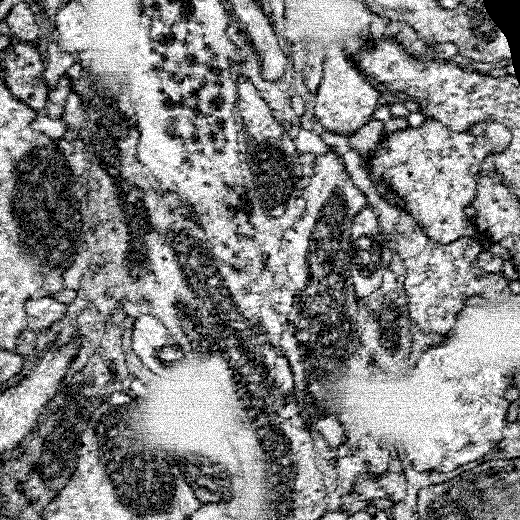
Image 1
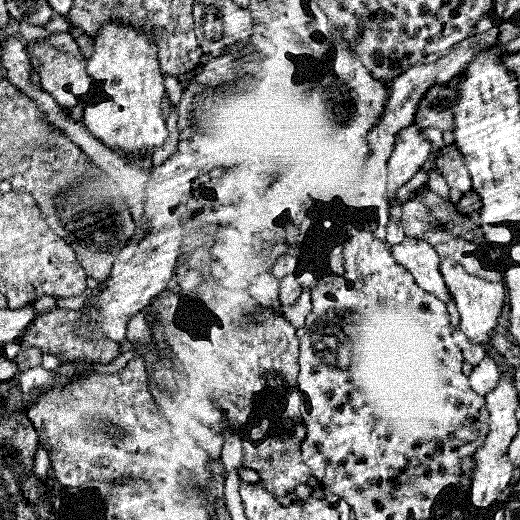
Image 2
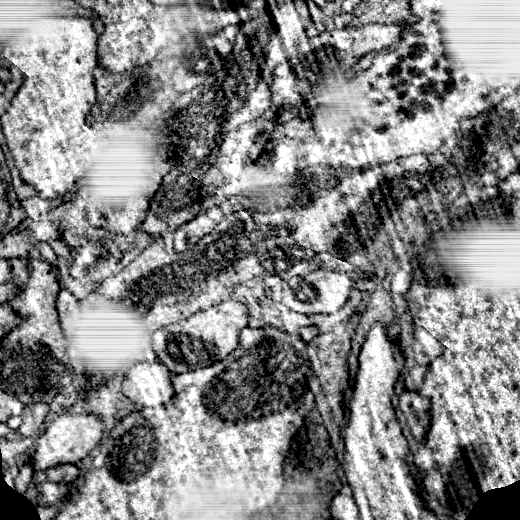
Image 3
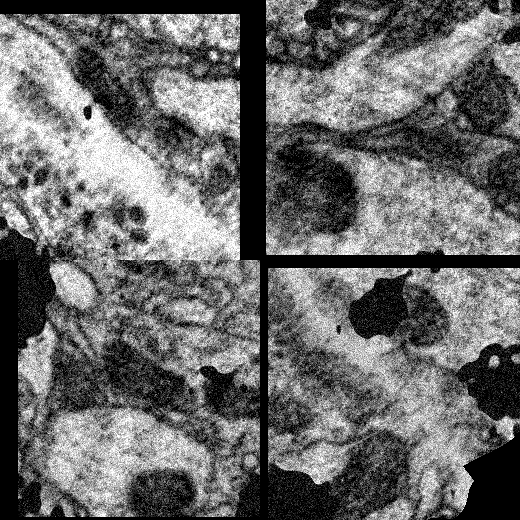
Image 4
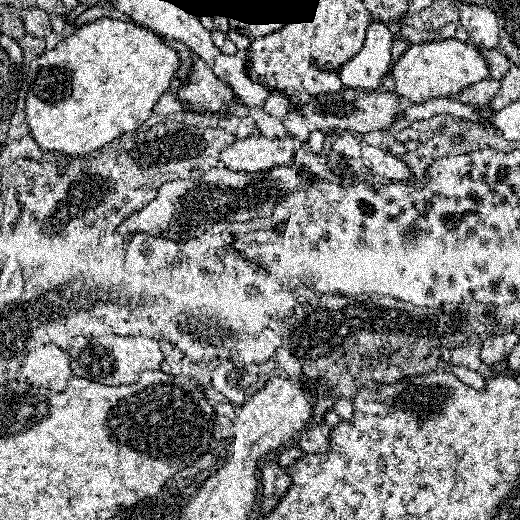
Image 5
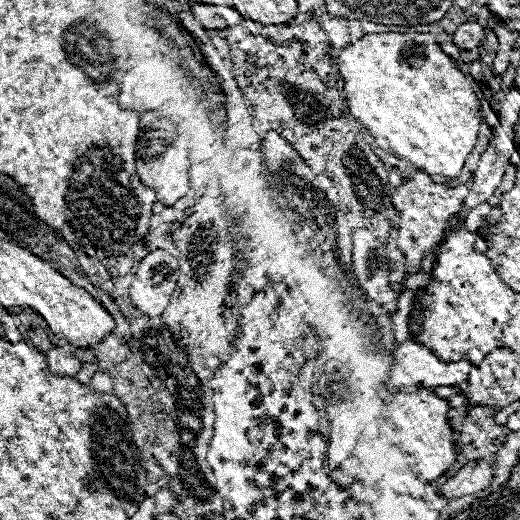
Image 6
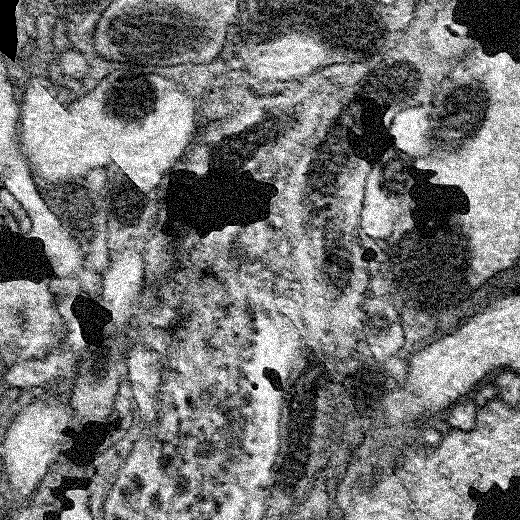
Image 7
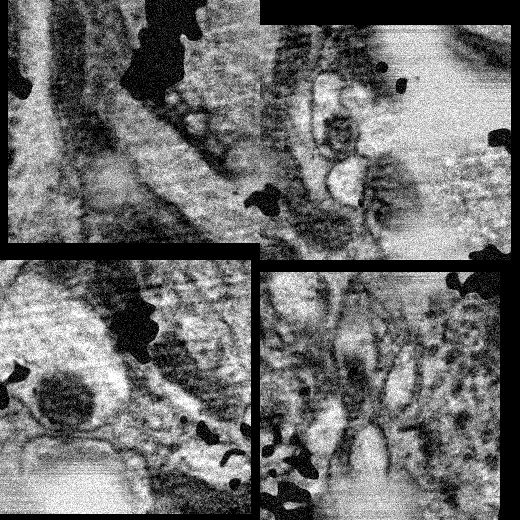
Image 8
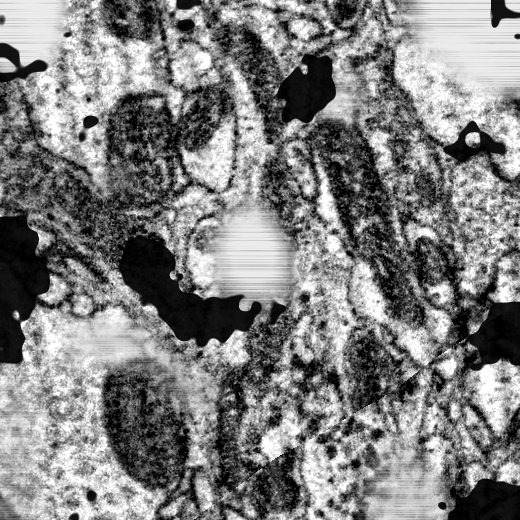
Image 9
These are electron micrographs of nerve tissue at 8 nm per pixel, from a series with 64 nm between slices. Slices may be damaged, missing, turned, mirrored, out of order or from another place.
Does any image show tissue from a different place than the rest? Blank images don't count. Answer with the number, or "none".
2

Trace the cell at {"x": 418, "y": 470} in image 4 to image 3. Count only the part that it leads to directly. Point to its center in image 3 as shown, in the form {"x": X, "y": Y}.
{"x": 32, "y": 416}

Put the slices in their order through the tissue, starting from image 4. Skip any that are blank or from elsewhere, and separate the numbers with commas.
4, 8, 7, 5, 6, 3, 1, 9

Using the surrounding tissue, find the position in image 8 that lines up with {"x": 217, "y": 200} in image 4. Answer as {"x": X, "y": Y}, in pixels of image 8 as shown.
{"x": 91, "y": 214}

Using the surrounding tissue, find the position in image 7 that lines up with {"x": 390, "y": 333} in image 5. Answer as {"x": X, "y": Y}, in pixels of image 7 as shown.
{"x": 312, "y": 426}

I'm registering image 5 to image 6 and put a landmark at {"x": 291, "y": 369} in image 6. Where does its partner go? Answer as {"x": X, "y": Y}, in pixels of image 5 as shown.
{"x": 322, "y": 210}

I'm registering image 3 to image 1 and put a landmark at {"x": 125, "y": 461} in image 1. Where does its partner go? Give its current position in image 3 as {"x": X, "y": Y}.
{"x": 258, "y": 397}

